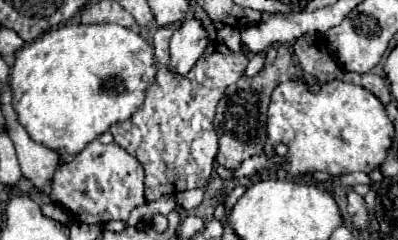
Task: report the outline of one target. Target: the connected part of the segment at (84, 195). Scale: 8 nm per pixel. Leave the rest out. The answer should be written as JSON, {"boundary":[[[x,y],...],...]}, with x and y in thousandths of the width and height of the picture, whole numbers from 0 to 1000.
{"boundary":[[[231,588],[201,646],[171,679],[151,679],[136,721],[126,829],[181,888],[201,929],[317,921],[327,879],[357,854],[362,829],[362,704],[302,604],[256,604]]]}

